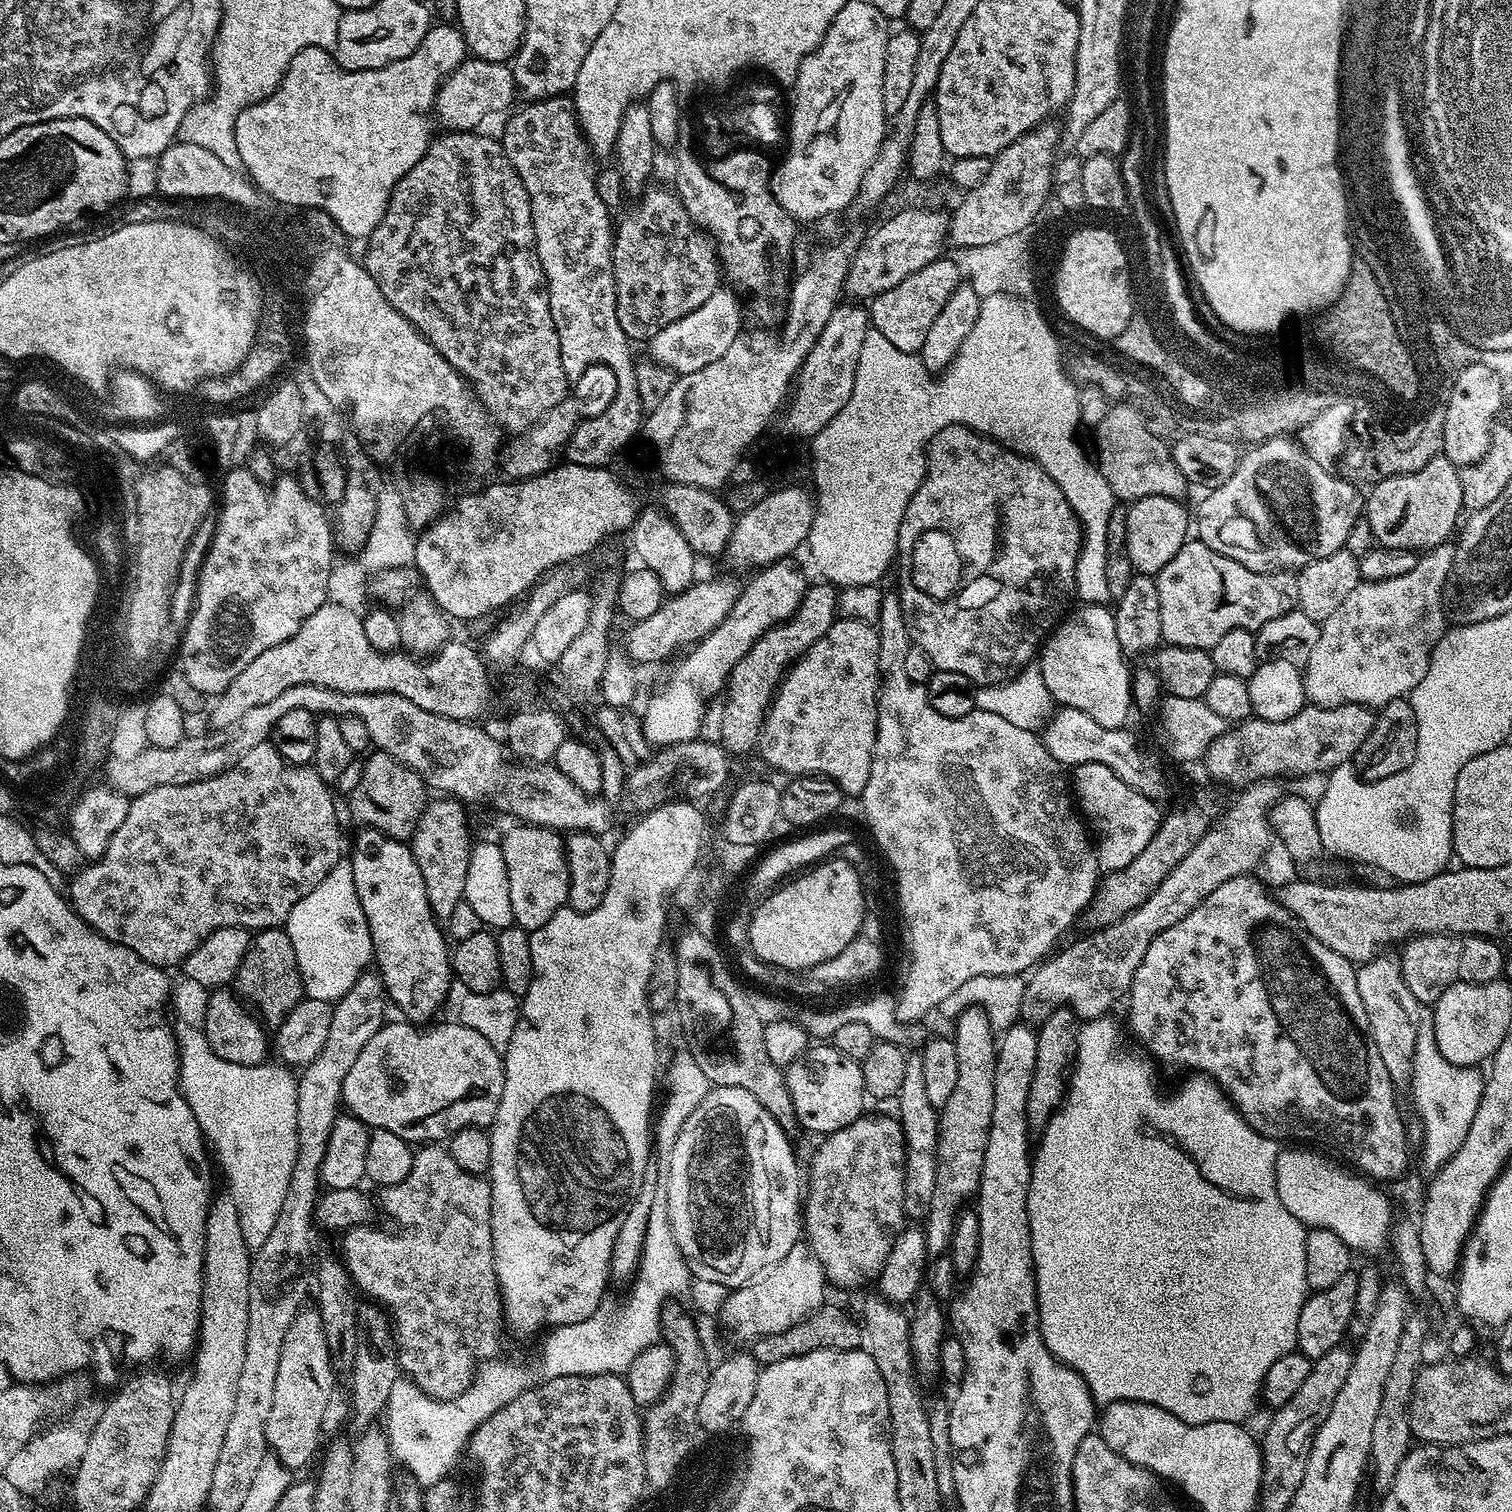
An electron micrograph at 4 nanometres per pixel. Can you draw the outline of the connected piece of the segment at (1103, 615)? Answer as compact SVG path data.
M1100 602L1080 607L1084 608L1069 611L1045 639L1038 653L1042 682L1057 705L1082 710L1101 726L1124 728L1128 715L1134 712L1133 673L1130 668L1128 672L1129 661L1118 646L1116 617L1111 607Z

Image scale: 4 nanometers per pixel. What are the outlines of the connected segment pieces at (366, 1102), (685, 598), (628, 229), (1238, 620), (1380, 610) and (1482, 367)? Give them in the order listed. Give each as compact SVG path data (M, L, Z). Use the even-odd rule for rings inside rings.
M412 1022L403 1023L384 1023L378 1034L366 1042L354 1066L350 1066L350 1073L343 1083L343 1103L349 1113L367 1124L369 1129L390 1130L390 1134L398 1134L398 1138L416 1146L447 1141L448 1137L463 1128L491 1125L504 1089L504 1061L501 1053L496 1052L494 1046L490 1046L490 1042L478 1034L478 1030L470 1030L470 1026L459 1022L433 1023L424 1027Z
M722 576L718 580L700 578L680 595L669 595L654 614L631 625L632 629L624 640L624 648L628 651L625 652L627 659L640 666L656 664L672 655L678 648L683 649L693 642L703 640L728 617L734 602L738 602L741 587L741 581L736 581L732 576Z
M652 187L639 193L640 201L633 208L623 209L624 217L618 220L612 237L616 313L632 342L647 342L670 322L698 310L722 284L718 248L712 237L697 228L671 187Z
M1198 538L1185 540L1178 554L1174 554L1174 558L1170 558L1166 566L1162 566L1162 570L1156 573L1154 579L1158 586L1158 602L1162 610L1164 644L1211 650L1222 638L1222 634L1230 634L1230 630L1255 630L1270 622L1270 618L1278 618L1287 612L1297 611L1298 608L1298 582L1291 571L1255 572L1234 562L1234 558L1226 558L1210 550L1210 546L1206 546Z
M1445 542L1425 551L1417 559L1414 570L1402 574L1402 578L1386 578L1354 586L1346 602L1342 602L1342 606L1338 606L1338 610L1320 625L1318 642L1314 650L1310 650L1310 658L1302 668L1305 697L1320 708L1363 704L1373 710L1407 697L1412 688L1422 682L1428 663L1432 661L1434 646L1446 635L1444 585L1448 583L1454 554L1453 545Z
M1477 362L1466 365L1454 376L1452 393L1450 394L1451 407L1444 424L1444 444L1442 454L1451 464L1463 466L1478 462L1482 454L1492 441L1492 429L1497 423L1500 408L1504 404L1502 394L1502 376L1495 372L1490 365Z

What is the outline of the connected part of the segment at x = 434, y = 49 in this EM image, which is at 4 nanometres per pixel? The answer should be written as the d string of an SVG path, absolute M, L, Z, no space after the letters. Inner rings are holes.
M437 23L431 30L426 34L426 38L422 38L422 42L418 46L418 50L414 50L414 54L410 54L406 58L402 58L398 62L394 62L393 64L387 64L386 66L382 66L381 68L375 68L374 70L362 70L361 72L346 72L343 68L340 67L339 64L336 63L333 53L331 51L325 50L323 48L307 48L305 52L301 52L299 56L296 57L293 65L292 65L292 88L280 88L278 96L292 96L292 112L300 118L300 120L308 120L308 144L316 144L316 158L318 158L318 200L324 200L324 204L320 207L319 211L323 213L323 215L328 215L327 218L333 225L336 225L343 231L346 235L351 236L353 240L361 240L363 241L365 238L371 236L372 231L376 229L378 226L378 222L382 222L382 218L384 217L384 209L388 206L388 200L392 197L392 192L396 188L396 184L400 181L409 170L418 163L420 159L423 158L425 154L428 152L428 146L432 143L434 139L434 131L432 132L432 124L434 125L434 116L433 112L436 106L436 91L439 90L440 85L443 84L444 79L449 76L456 67L460 64L464 63L466 59L466 49L464 47L464 36L460 32L459 27L453 26L452 28L448 24L440 24Z

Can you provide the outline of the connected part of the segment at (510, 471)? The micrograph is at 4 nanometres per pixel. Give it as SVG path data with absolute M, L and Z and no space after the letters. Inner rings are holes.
M589 363L585 371L579 376L580 389L577 390L576 396L575 392L565 396L564 401L551 408L533 428L517 435L513 439L516 441L510 446L507 445L502 456L504 472L508 475L505 477L521 482L532 476L542 475L543 472L551 468L556 460L554 459L556 452L558 456L558 453L567 444L570 434L580 425L581 419L602 414L602 410L606 410L606 406L610 406L610 402L614 402L616 374L617 369L615 367L607 368L604 364Z

